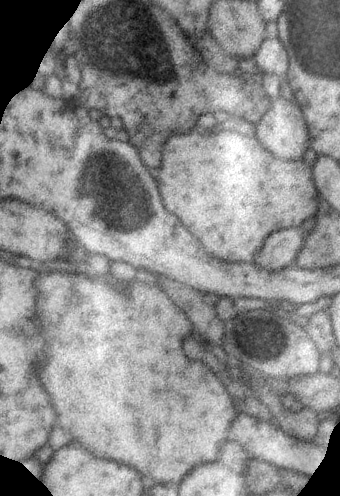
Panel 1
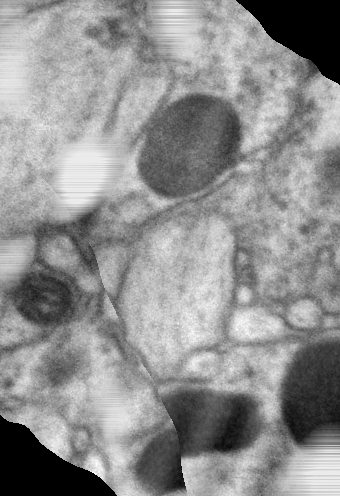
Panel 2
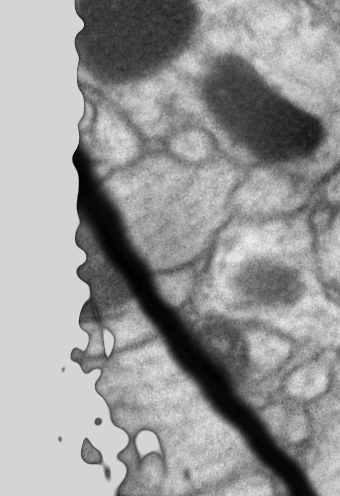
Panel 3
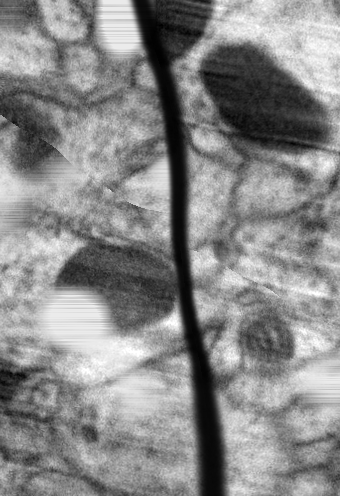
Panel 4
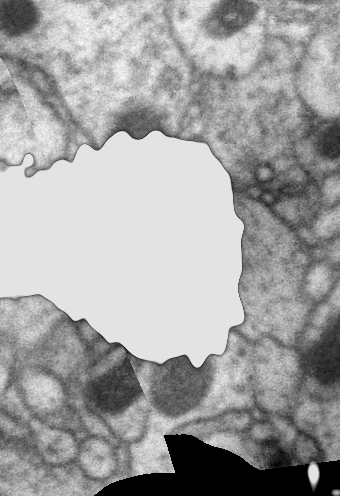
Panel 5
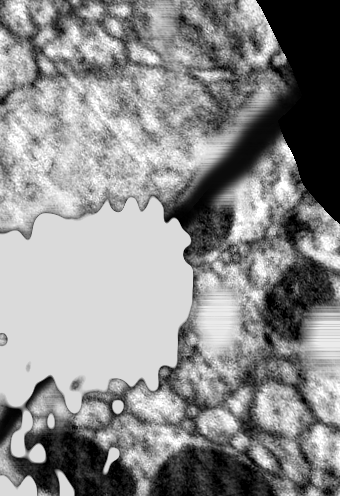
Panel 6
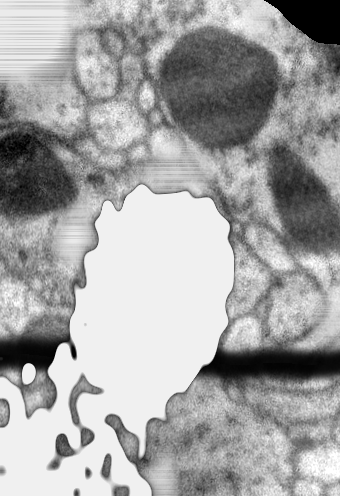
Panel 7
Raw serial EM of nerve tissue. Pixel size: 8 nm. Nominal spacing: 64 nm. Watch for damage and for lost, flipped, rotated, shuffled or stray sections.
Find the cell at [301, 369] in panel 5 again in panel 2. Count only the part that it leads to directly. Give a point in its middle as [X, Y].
[136, 410]

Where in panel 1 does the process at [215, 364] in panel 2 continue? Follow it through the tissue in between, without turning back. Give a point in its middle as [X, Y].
[332, 184]

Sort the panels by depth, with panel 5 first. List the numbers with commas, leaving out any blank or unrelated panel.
5, 3, 2, 4, 6, 7, 1

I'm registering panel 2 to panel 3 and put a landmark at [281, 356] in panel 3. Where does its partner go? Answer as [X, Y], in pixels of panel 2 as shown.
[0, 330]

